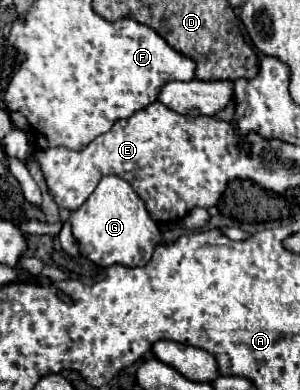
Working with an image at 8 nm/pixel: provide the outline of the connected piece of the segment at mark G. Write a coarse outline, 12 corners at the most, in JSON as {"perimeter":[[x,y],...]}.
{"perimeter":[[104,176],[68,222],[102,268],[144,266],[162,240],[144,202]]}

